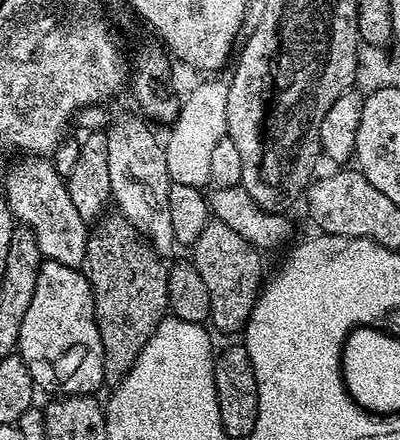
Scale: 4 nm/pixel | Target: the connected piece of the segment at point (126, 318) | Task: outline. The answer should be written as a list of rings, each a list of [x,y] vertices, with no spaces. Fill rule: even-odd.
[[[118,211],[104,216],[90,230],[85,272],[95,300],[95,318],[103,348],[104,382],[122,381],[168,312],[169,269],[167,265],[163,266],[163,261],[164,258],[151,248],[139,230],[134,229],[129,219]]]

